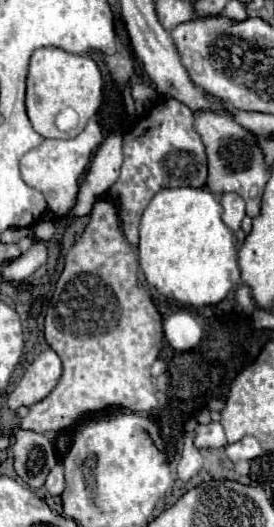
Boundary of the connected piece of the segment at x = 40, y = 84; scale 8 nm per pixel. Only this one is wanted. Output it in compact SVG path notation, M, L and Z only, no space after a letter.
M55 47L37 49L29 63L29 77L27 77L27 115L33 123L33 129L43 137L67 137L55 125L57 113L71 107L79 115L77 129L83 131L87 121L97 113L103 99L103 77L97 63L91 57L81 57L75 53L67 53Z

